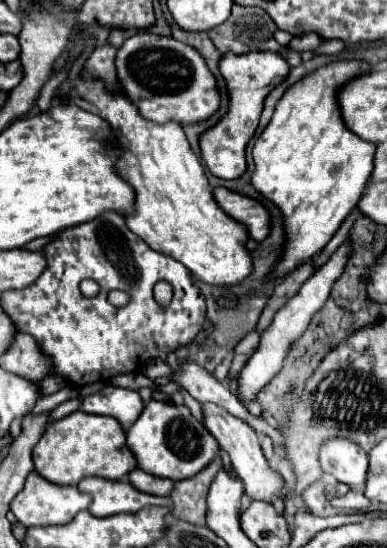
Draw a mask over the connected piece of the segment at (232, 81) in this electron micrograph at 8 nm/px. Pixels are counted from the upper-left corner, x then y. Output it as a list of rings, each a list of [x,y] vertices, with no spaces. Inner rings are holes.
[[[251,51],[251,53],[225,53],[219,61],[219,71],[227,85],[229,95],[229,109],[227,113],[215,123],[215,127],[209,127],[199,135],[199,147],[201,157],[205,157],[207,169],[221,179],[237,179],[245,173],[247,161],[245,161],[245,147],[247,141],[253,137],[259,115],[263,111],[263,101],[279,83],[285,81],[289,73],[287,61],[273,51]]]

